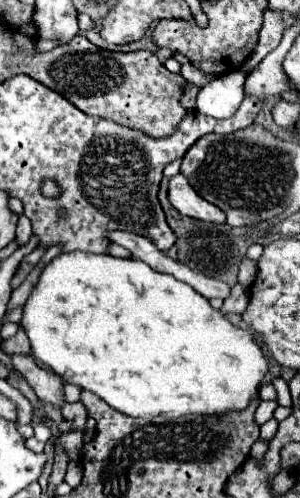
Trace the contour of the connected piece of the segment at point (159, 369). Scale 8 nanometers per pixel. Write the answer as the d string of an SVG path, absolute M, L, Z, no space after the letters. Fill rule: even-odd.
M81 250L59 254L41 270L39 280L33 286L33 292L29 294L29 300L23 306L21 326L31 342L33 358L49 366L53 372L57 372L67 384L81 386L83 390L89 390L99 398L103 398L115 410L145 420L151 420L155 416L171 418L171 416L187 416L187 414L221 414L227 410L245 408L251 402L251 396L259 392L259 386L267 372L267 358L263 356L261 348L255 344L249 330L241 330L233 326L219 310L213 310L209 306L207 298L195 292L189 284L173 278L171 274L159 274L153 268L149 268L145 262L135 258L115 258L111 254L87 254Z

